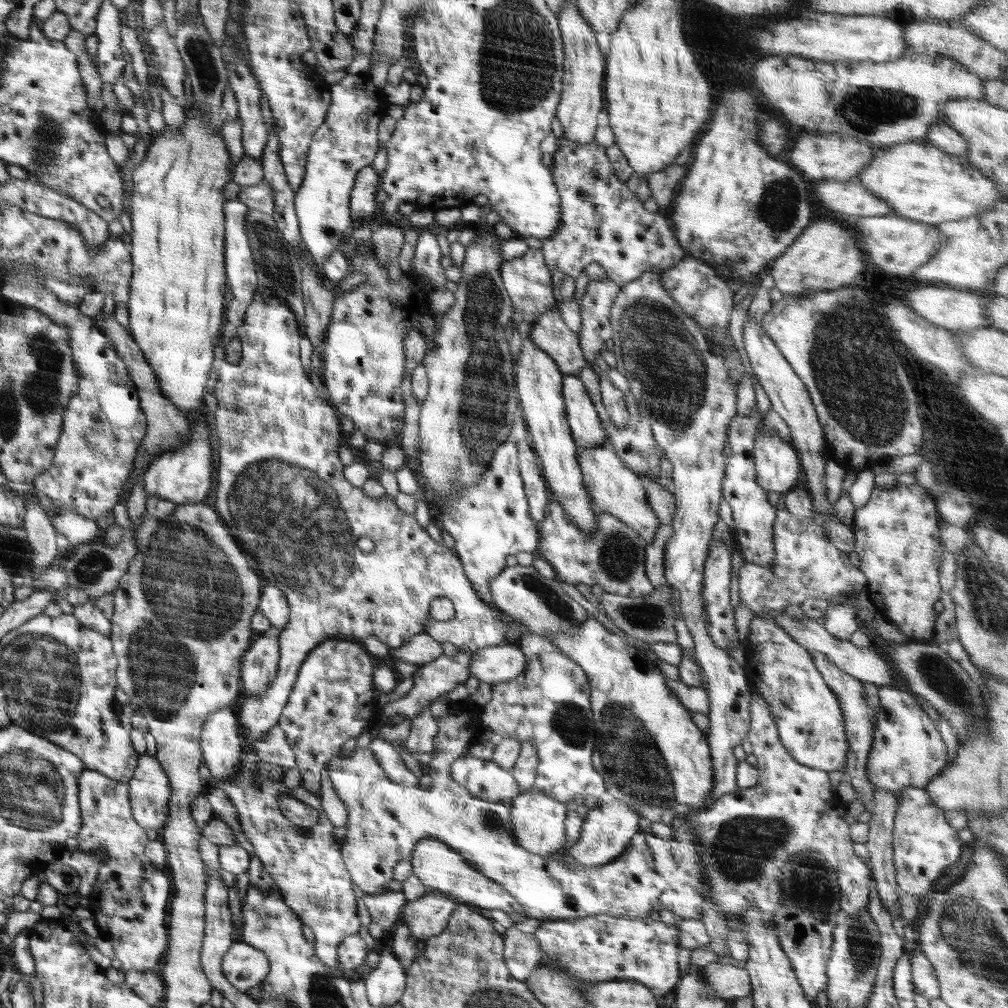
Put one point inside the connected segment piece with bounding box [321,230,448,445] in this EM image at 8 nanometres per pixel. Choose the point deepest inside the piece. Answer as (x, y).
(363, 357)

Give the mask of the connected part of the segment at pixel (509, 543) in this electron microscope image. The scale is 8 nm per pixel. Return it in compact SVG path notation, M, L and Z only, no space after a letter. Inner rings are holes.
M506 440L496 448L486 472L474 486L460 490L458 500L442 500L438 505L442 529L454 539L455 550L472 589L476 589L478 597L486 603L494 603L490 596L490 581L504 569L506 556L518 552L536 554L539 542L539 530L531 518L519 471L515 440Z

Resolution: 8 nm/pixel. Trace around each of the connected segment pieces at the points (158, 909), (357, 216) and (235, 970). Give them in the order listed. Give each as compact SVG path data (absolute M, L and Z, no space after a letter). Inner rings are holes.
M86 770L80 778L79 803L83 813L83 828L76 834L81 853L91 854L96 847L107 850L107 860L100 866L97 879L90 896L88 910L98 926L99 936L110 940L115 958L121 961L121 970L143 971L152 969L158 964L162 954L168 951L167 918L171 897L173 896L172 879L168 871L157 870L149 856L145 855L145 844L148 840L146 829L141 827L132 816L129 782L117 782L98 771Z
M372 164L360 169L352 188L349 206L349 215L354 224L375 211L375 195L380 189L380 173Z
M238 940L225 952L220 967L234 988L246 992L252 986L262 984L262 980L268 976L270 960L262 950Z

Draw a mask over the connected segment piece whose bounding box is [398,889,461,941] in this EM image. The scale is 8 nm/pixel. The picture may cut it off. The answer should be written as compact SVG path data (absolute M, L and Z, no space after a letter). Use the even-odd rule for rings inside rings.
M427 890L421 897L406 902L398 923L408 923L416 941L427 940L444 930L454 908L460 904L460 899L448 893Z

